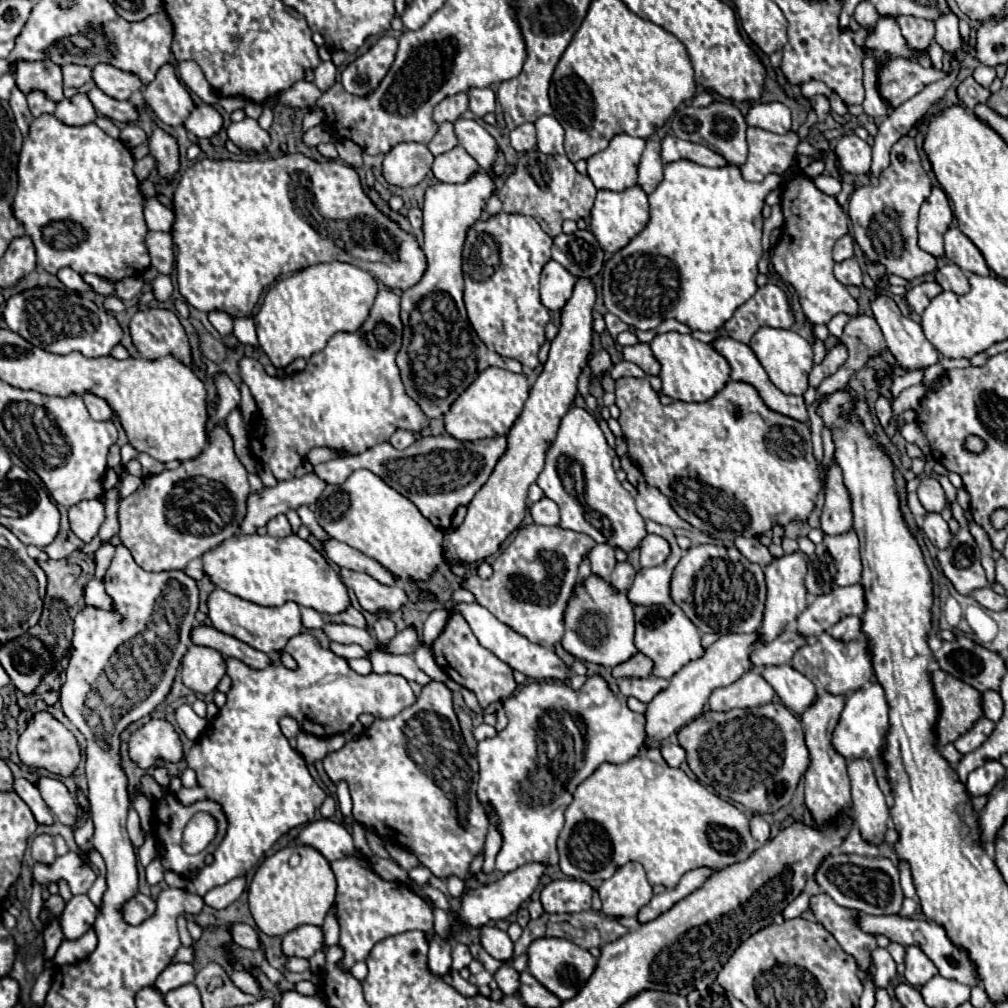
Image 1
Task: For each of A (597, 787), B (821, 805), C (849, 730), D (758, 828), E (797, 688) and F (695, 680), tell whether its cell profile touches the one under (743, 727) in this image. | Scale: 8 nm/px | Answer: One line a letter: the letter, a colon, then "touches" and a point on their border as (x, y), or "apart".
A: touches (738, 805)
B: touches (806, 745)
C: apart
D: touches (758, 813)
E: touches (766, 681)
F: touches (727, 685)

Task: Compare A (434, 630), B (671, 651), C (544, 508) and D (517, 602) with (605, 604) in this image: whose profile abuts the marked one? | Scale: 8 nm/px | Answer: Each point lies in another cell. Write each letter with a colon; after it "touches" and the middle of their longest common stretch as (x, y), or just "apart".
A: apart
B: touches (634, 629)
C: apart
D: touches (565, 611)

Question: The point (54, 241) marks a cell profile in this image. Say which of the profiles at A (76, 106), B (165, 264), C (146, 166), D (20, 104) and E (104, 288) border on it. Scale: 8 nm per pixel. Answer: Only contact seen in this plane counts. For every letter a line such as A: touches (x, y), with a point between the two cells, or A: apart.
A: touches (70, 124)
B: touches (146, 248)
C: touches (134, 172)
D: touches (28, 127)
E: touches (99, 276)

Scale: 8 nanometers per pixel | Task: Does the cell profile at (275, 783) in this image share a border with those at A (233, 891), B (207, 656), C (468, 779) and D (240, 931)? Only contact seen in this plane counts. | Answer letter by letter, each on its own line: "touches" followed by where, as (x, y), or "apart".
A: touches (223, 884)
B: touches (225, 665)
C: touches (398, 712)
D: apart

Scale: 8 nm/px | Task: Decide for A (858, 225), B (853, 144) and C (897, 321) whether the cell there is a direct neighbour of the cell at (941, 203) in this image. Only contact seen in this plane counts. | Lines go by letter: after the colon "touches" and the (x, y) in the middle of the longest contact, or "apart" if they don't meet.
A: touches (918, 232)
B: apart
C: apart

